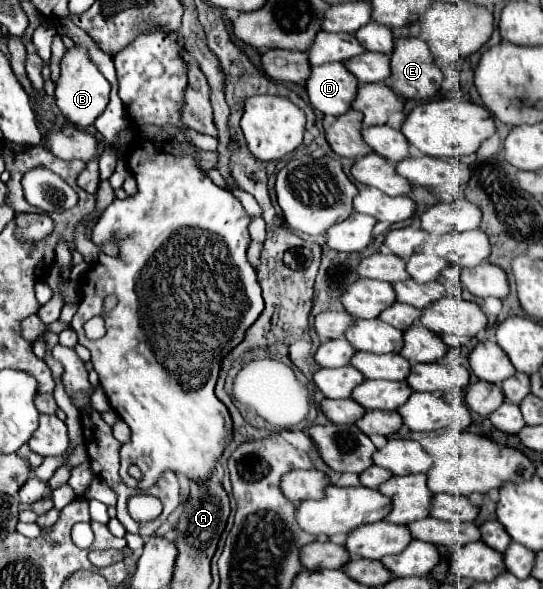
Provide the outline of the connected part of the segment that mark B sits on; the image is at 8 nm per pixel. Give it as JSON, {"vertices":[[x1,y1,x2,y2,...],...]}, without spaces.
{"vertices":[[81,45,67,49,67,53,61,59,61,75,59,75,59,81,55,87,55,103,61,109,61,113,73,125,89,127,105,111,105,107,109,103,109,91,111,91,111,85,99,71,99,67,93,65,89,51]]}

